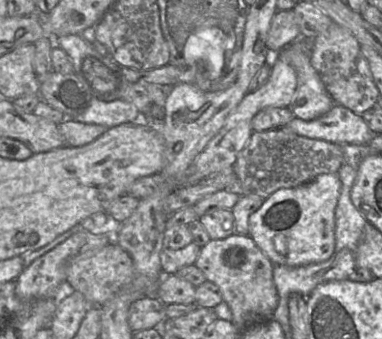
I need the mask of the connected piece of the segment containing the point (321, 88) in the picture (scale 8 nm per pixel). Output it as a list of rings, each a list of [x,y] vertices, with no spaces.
[[[302,39],[283,48],[279,54],[297,74],[297,88],[289,110],[295,117],[306,121],[328,113],[336,103],[312,66],[309,52],[302,47]]]

